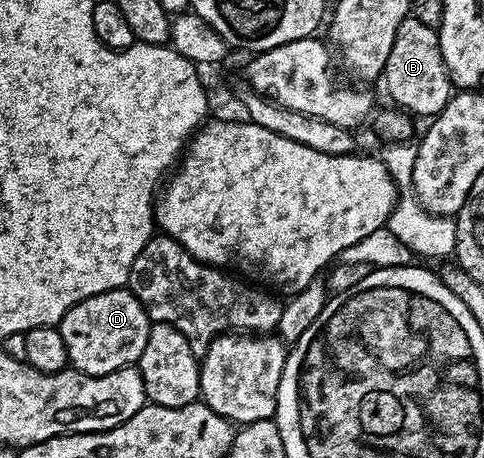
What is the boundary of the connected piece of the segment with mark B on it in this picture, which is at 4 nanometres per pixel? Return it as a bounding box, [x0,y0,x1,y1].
[384,16,455,119]

